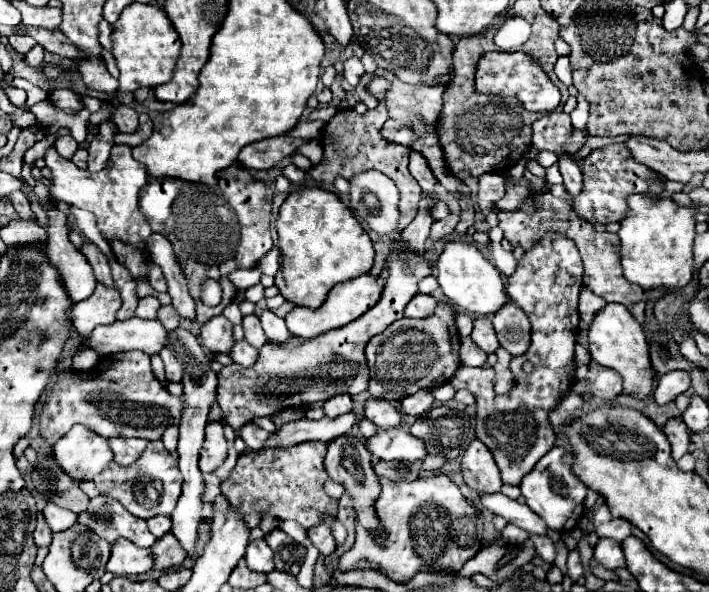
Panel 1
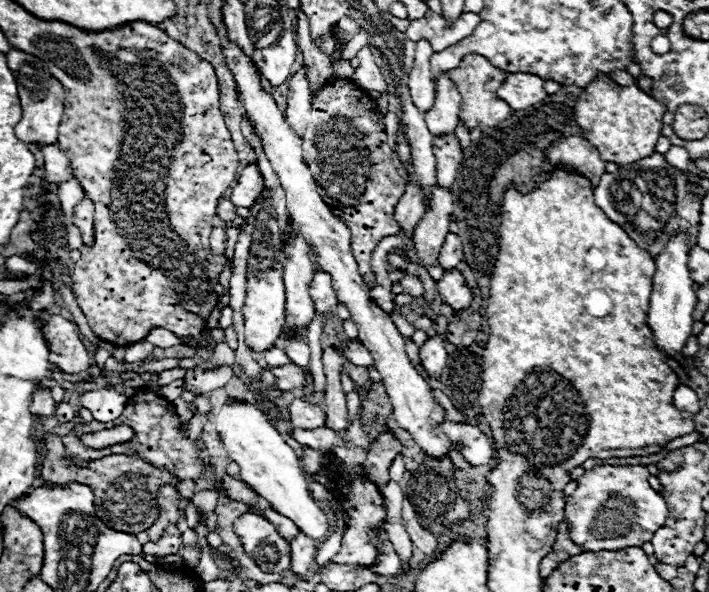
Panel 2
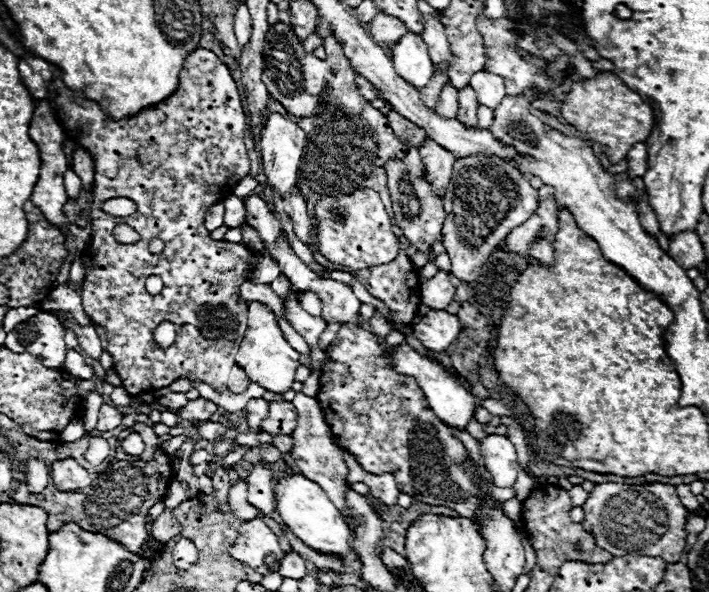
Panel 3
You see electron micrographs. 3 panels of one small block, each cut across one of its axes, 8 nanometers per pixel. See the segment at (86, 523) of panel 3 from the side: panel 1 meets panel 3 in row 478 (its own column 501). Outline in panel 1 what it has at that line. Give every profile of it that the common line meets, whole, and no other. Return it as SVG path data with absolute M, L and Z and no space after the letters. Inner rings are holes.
M484 30L476 36L460 38L454 52L454 80L446 86L444 106L436 122L438 142L444 150L446 168L450 174L466 178L464 170L474 170L474 176L480 178L486 172L504 172L512 168L530 148L532 130L530 124L538 114L528 112L516 96L500 94L480 94L474 88L476 64L482 54L498 50L492 40L494 30Z

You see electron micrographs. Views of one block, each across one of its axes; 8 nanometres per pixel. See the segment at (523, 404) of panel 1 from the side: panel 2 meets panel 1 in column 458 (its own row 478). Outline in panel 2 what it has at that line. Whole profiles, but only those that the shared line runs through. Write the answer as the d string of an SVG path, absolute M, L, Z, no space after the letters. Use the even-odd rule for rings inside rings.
M384 430L374 438L368 450L368 460L364 462L364 472L368 478L372 478L372 482L376 482L376 486L380 486L380 490L388 484L388 468L394 458L402 454L402 448L402 442L392 430Z

